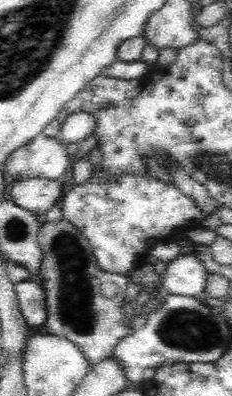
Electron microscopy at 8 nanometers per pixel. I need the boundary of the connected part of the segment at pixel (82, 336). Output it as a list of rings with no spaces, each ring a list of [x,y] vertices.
[[[68,220],[58,223],[47,221],[40,225],[37,232],[38,243],[44,253],[40,269],[30,277],[43,287],[47,306],[47,322],[45,328],[49,334],[67,338],[81,348],[90,366],[107,360],[114,354],[115,346],[131,332],[124,324],[126,304],[126,289],[130,277],[127,274],[110,273],[97,266],[97,257],[93,255],[87,237],[75,228]]]

